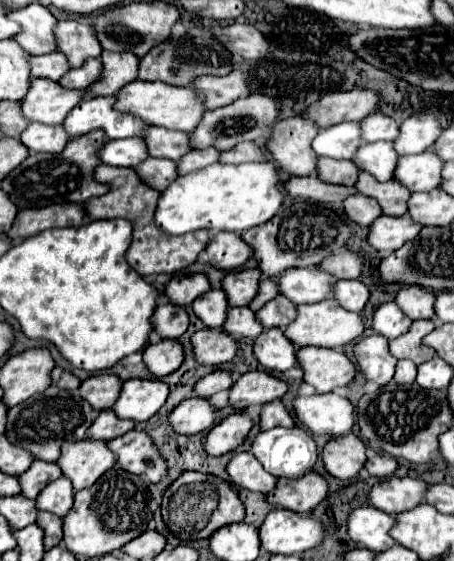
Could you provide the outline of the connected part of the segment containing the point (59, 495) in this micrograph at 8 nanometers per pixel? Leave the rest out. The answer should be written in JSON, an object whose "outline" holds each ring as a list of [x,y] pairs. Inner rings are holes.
{"outline":[[[61,476],[61,478],[49,482],[41,490],[41,494],[35,500],[35,506],[37,506],[37,510],[47,510],[47,512],[63,518],[73,506],[73,496],[75,496],[75,492],[73,492],[69,478]]]}

